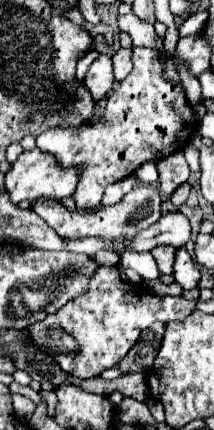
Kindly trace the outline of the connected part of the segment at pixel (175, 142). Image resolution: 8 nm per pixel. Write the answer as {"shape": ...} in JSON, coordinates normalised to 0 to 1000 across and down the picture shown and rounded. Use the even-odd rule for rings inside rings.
{"shape":[[[673,107],[626,112],[617,144],[626,158],[607,177],[551,191],[505,223],[486,270],[364,298],[234,298],[168,321],[178,344],[196,353],[243,353],[280,381],[393,386],[393,409],[346,456],[364,484],[467,479],[505,428],[579,419],[673,377],[729,377],[841,349],[869,335],[869,293],[888,321],[925,288],[916,260],[869,233],[860,209],[766,181],[766,144],[729,116]]]}

